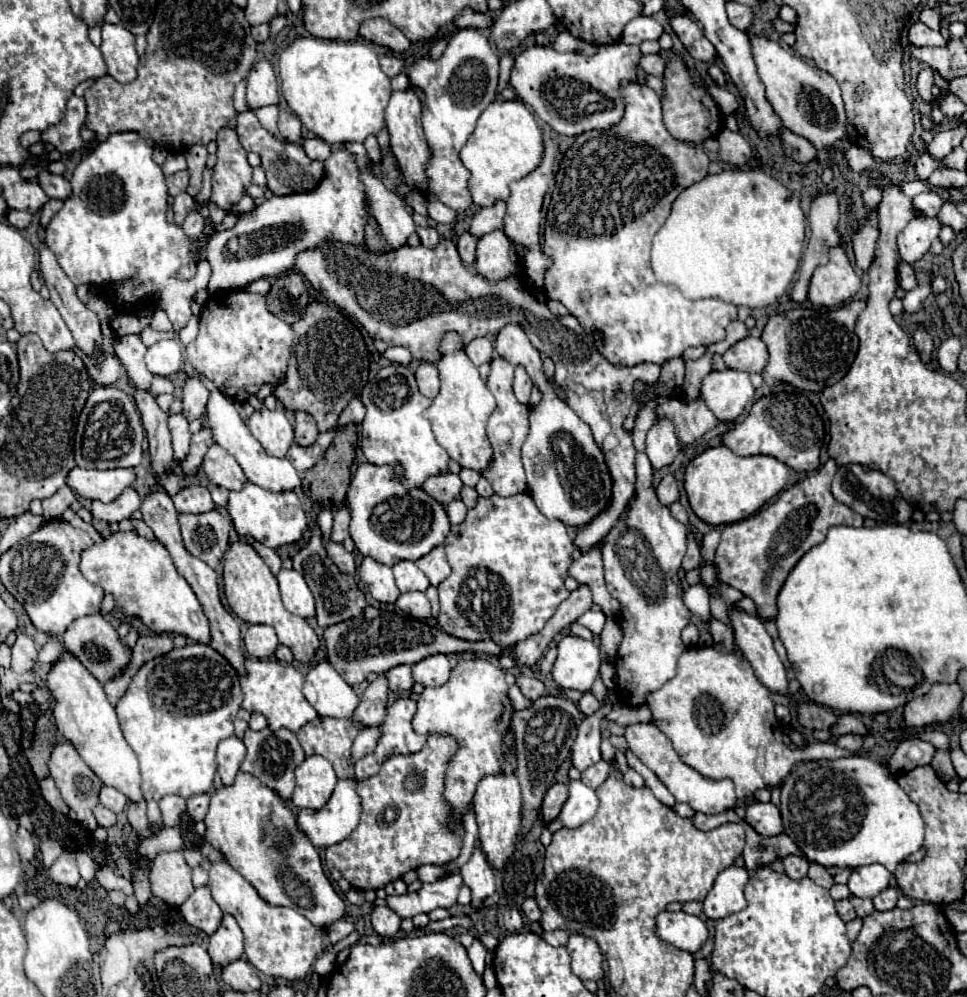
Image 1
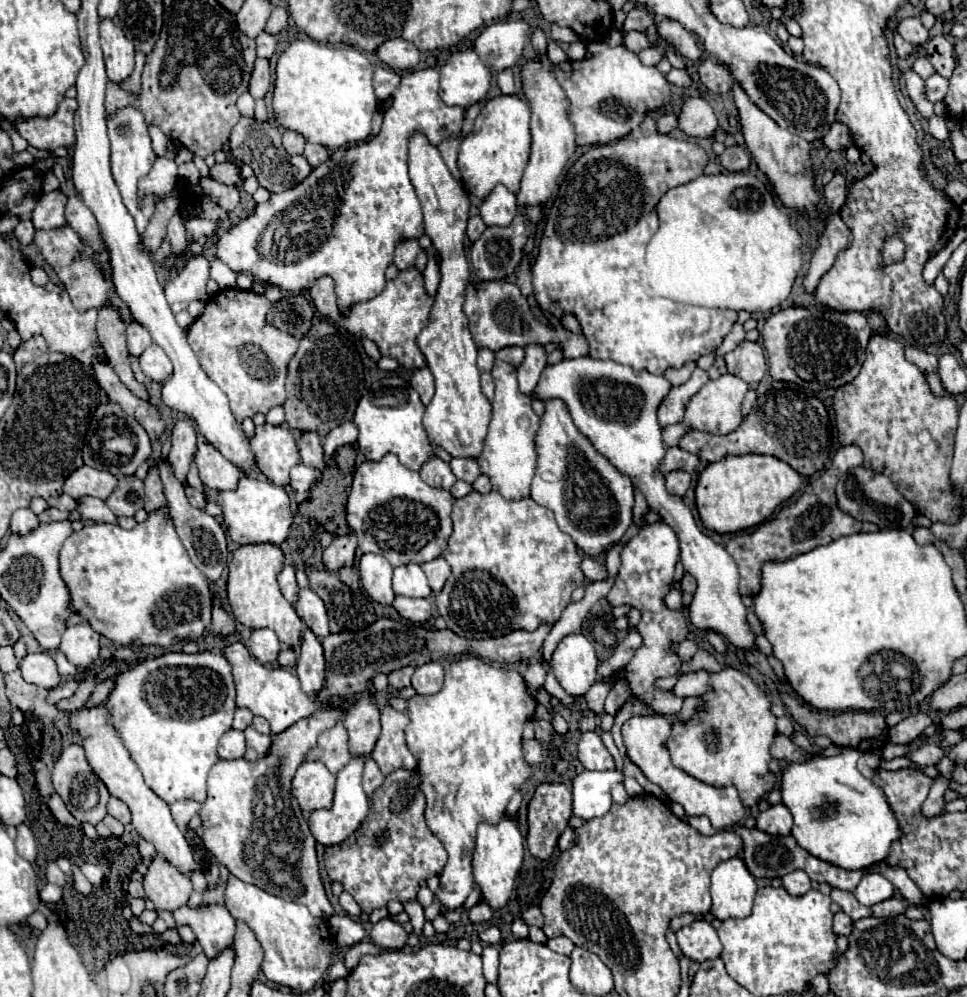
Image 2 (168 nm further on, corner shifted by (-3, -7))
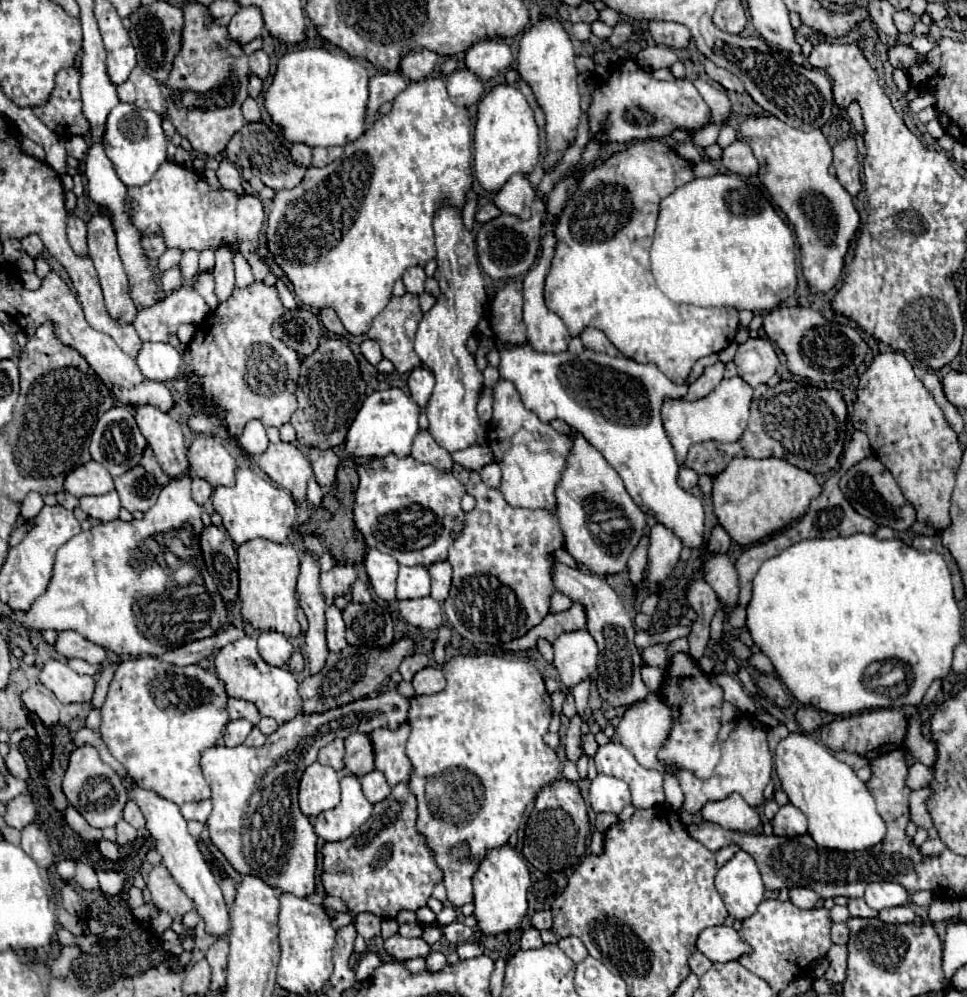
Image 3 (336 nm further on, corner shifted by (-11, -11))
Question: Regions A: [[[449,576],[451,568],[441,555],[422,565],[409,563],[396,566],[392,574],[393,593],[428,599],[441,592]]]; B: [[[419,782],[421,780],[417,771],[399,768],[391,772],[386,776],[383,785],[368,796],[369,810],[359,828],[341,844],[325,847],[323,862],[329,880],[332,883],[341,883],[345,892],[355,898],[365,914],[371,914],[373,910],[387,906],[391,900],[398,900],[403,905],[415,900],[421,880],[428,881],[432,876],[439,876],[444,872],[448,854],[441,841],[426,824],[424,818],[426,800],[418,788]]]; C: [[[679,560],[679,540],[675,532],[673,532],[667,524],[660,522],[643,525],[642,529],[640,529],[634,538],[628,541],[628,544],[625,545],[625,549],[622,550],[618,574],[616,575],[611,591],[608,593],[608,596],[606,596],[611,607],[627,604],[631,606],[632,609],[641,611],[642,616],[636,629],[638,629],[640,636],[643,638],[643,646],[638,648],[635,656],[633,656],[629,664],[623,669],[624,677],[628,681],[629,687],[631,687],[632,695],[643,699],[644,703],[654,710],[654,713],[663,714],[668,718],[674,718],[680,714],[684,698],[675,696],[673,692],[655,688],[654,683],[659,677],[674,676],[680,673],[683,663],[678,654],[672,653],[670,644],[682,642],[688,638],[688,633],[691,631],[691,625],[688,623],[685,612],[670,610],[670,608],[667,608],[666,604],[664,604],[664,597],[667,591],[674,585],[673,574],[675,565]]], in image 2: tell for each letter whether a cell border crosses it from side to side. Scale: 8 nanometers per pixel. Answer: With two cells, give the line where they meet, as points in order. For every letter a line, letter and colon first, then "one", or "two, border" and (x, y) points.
A: two, border (421, 565), (420, 568), (433, 595)
B: one
C: one

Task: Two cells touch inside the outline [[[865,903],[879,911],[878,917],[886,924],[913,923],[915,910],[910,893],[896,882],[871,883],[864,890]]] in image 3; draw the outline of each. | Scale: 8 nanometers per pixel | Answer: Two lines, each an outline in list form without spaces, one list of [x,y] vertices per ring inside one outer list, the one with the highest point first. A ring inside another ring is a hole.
[[[896,882],[871,883],[864,890],[865,903],[873,910],[884,910],[895,906],[911,904],[910,893]]]
[[[905,904],[880,910],[878,917],[886,924],[905,924],[913,923],[916,918],[912,904]]]

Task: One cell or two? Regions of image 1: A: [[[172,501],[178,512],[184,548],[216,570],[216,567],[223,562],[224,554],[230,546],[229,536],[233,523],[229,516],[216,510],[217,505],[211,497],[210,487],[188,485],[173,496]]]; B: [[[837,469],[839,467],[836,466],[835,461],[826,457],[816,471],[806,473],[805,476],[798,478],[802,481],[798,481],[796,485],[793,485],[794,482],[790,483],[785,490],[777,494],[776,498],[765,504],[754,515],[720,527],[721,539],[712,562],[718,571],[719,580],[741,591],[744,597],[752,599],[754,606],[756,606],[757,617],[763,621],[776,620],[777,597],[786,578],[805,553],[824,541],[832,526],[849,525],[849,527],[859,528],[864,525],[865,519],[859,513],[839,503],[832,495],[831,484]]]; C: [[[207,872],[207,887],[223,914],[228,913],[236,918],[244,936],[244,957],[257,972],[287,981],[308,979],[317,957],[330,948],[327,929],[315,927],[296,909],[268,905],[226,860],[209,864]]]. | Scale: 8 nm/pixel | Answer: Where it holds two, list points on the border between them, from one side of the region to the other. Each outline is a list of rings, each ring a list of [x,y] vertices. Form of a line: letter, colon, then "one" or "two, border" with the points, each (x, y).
A: two, border (215, 509), (199, 514), (178, 514)
B: one
C: one

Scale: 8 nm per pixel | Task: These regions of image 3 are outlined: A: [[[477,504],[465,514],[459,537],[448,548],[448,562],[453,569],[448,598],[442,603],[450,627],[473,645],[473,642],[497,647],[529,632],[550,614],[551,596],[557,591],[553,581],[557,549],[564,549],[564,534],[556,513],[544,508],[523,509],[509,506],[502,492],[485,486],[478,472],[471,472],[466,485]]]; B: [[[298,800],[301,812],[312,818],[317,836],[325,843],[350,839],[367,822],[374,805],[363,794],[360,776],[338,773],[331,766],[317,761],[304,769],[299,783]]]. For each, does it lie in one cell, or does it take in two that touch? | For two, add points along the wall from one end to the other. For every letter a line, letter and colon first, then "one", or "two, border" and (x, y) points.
A: one
B: two, border (341, 774), (339, 777), (340, 799), (338, 803), (330, 809), (321, 811), (312, 819)

